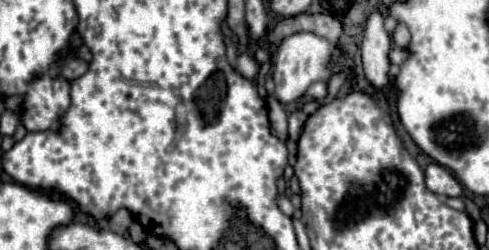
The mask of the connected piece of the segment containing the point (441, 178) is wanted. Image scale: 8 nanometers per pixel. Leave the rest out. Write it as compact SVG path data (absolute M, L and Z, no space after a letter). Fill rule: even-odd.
M431 163L425 171L425 185L439 197L461 197L463 187L449 169L439 163Z

